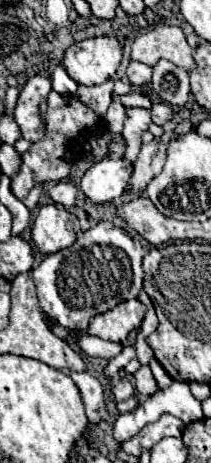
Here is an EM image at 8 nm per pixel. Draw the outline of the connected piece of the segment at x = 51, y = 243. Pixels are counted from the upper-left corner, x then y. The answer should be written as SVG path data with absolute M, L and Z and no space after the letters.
M43 205L31 227L31 239L35 247L49 255L75 243L79 233L79 219L65 211L61 205Z

